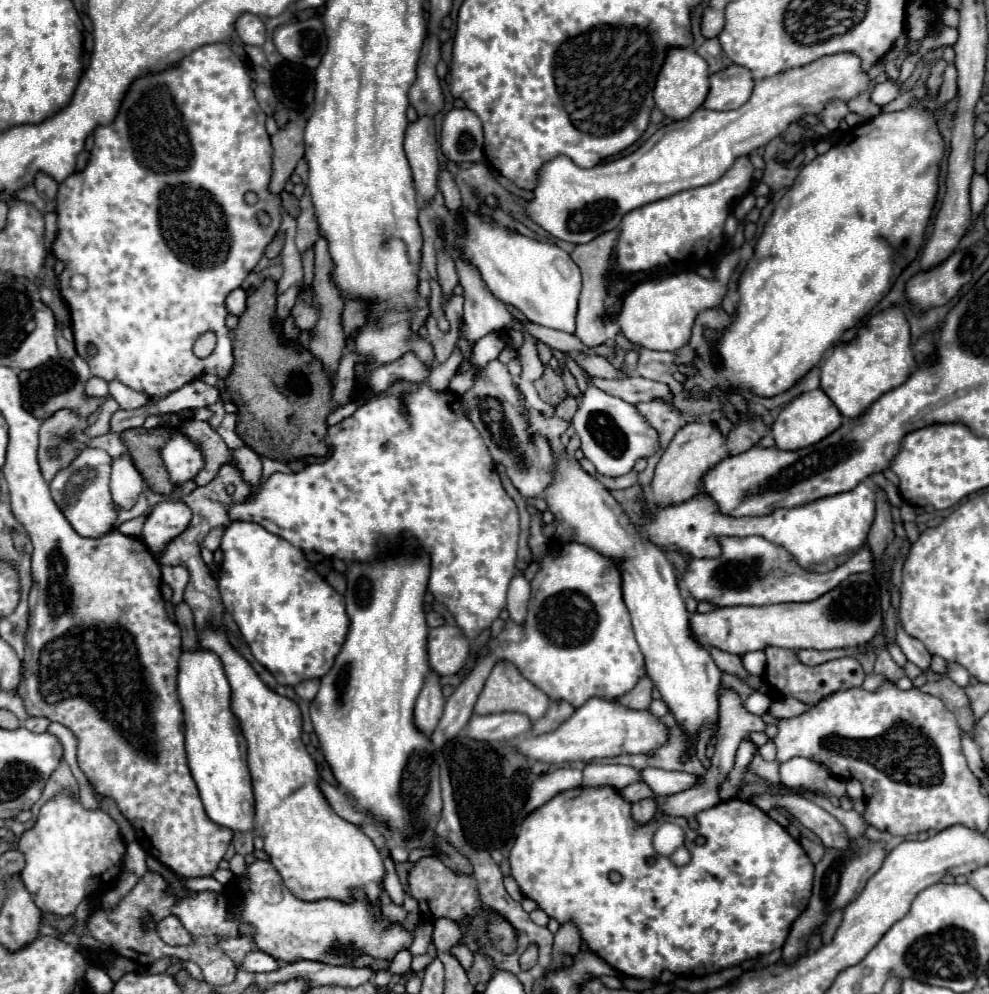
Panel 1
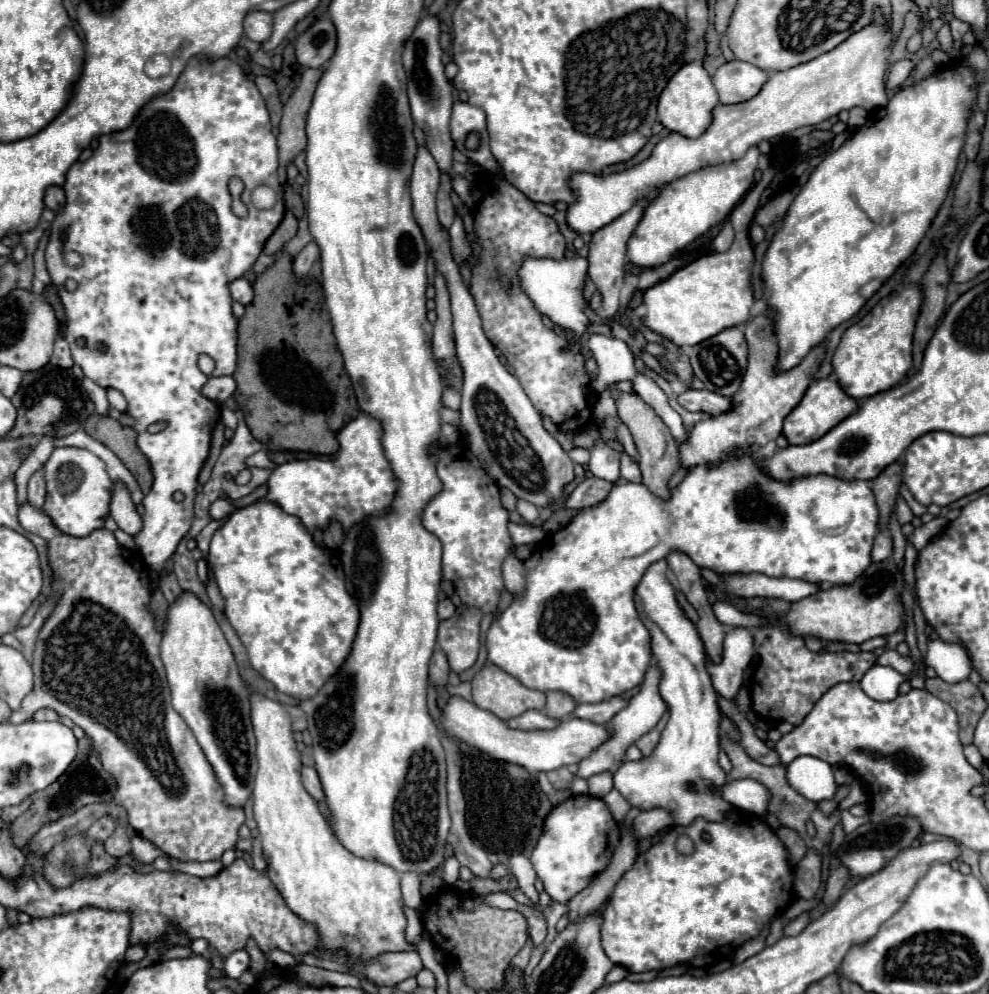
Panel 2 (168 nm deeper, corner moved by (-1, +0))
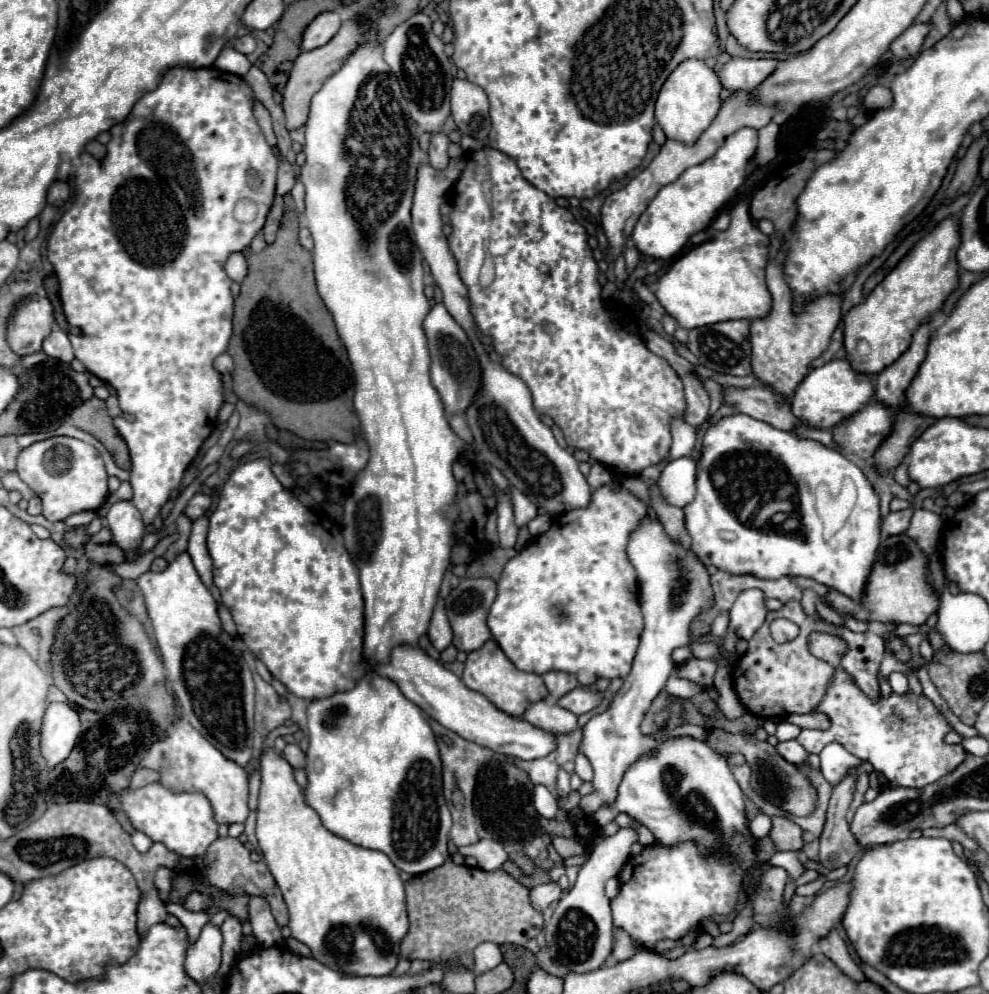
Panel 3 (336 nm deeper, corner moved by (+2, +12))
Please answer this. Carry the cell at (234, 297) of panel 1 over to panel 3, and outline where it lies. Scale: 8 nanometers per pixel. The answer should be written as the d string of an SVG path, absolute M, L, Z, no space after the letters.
M232 253L226 261L226 275L236 281L236 283L242 283L242 279L246 277L248 273L248 267L246 267L246 257L242 253Z

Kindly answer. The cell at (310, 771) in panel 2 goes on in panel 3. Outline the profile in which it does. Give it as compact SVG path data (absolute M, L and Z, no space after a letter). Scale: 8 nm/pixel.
M288 743L288 745L284 747L284 757L286 757L286 761L288 761L292 767L304 767L304 753L300 751L298 745Z

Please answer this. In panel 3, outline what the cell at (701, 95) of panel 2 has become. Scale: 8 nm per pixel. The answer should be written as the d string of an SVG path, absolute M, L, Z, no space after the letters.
M688 59L680 63L670 73L656 99L656 121L666 133L666 137L682 141L684 145L694 145L694 141L698 141L698 137L710 127L722 105L720 91L722 85L718 75L704 61Z

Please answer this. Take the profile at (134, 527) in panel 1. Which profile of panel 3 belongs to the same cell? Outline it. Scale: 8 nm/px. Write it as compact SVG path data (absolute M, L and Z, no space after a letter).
M128 481L122 482L117 491L111 493L104 505L98 510L101 517L105 517L108 509L112 504L122 500L131 500L133 497L133 490Z

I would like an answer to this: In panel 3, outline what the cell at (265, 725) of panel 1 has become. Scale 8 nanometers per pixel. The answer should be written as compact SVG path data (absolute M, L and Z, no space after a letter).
M266 749L260 759L262 787L258 797L258 823L256 837L264 853L264 861L274 875L274 881L284 897L290 913L288 927L292 937L304 943L316 961L340 971L346 977L380 977L390 975L400 959L400 943L408 933L408 913L404 881L394 863L382 853L364 847L356 847L342 837L330 833L318 813L304 801L302 787L294 781L292 765L272 749Z

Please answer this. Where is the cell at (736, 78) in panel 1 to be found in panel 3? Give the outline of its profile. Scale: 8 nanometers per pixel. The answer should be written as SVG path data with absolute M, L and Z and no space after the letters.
M732 57L720 71L720 81L722 87L730 91L752 91L756 89L774 69L778 67L778 59L742 59L742 57Z

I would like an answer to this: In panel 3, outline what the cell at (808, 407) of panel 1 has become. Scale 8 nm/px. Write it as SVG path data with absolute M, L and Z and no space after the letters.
M834 359L822 367L812 369L802 379L798 389L794 391L792 411L804 425L818 427L818 429L832 429L840 421L864 409L872 401L872 397L874 397L872 377L854 371L846 359Z

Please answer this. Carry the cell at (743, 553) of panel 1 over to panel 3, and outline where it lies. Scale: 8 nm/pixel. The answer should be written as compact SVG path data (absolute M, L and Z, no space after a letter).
M908 507L904 511L898 511L898 513L890 513L882 521L882 533L884 535L900 535L900 533L904 533L908 529L908 525L910 525L912 513L914 513L912 507Z

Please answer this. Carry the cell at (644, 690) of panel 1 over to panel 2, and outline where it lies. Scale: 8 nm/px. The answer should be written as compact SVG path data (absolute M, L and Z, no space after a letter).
M613 697L609 701L601 701L601 703L585 703L579 705L573 715L581 717L581 719L589 719L593 723L609 723L621 709L625 709L625 705L629 705L629 699L623 697Z

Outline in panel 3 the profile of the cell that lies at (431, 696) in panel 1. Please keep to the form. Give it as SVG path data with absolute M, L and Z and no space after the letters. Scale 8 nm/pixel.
M440 597L436 607L434 607L434 615L430 619L430 629L428 629L428 637L432 641L432 645L442 651L452 643L452 629L446 617L446 609L444 609L444 599Z

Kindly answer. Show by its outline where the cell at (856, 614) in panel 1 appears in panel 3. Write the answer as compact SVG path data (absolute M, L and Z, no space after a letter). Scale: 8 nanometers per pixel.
M906 533L886 537L878 549L876 563L868 577L868 585L862 601L856 603L838 591L830 591L826 597L826 603L838 609L840 613L852 615L860 621L924 625L926 619L938 609L938 603L940 603L936 589L926 581L926 571L928 571L928 559L912 537L908 537Z

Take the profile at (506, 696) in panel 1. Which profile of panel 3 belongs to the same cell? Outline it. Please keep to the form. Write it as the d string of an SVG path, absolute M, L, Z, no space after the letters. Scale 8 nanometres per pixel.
M494 639L486 641L480 649L468 653L468 659L464 663L462 681L468 689L482 693L490 703L494 703L498 709L504 709L504 713L512 717L522 717L530 701L542 701L548 697L548 689L542 681L542 675L516 669L514 663L502 653L502 649L498 647Z

